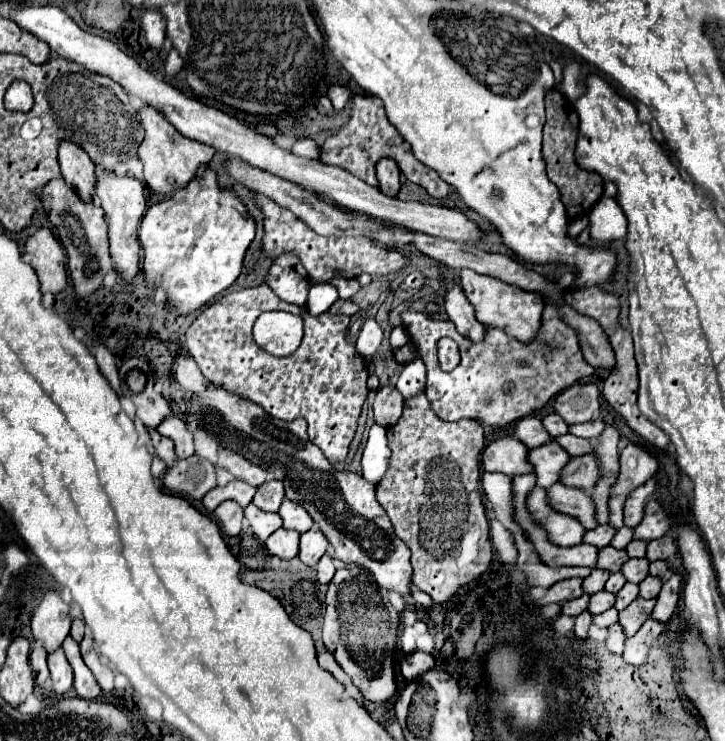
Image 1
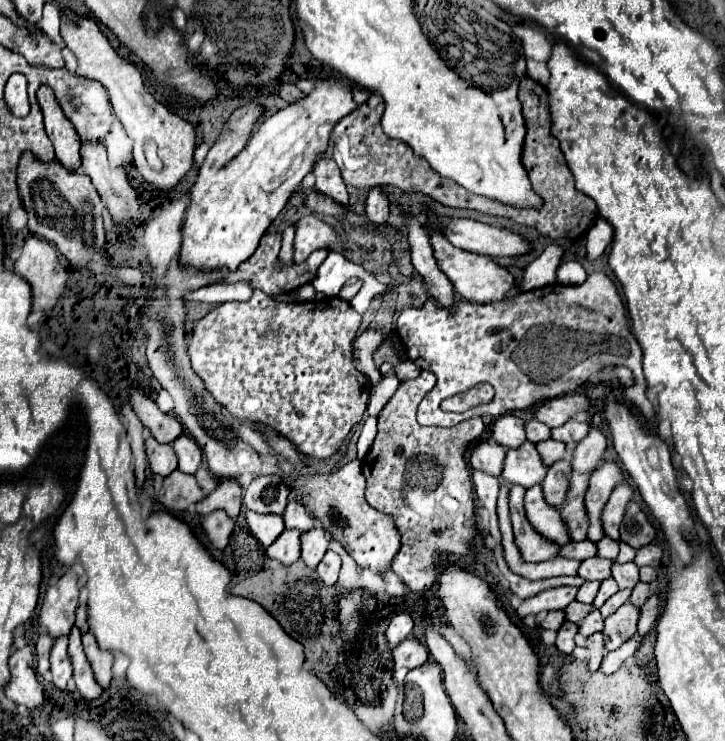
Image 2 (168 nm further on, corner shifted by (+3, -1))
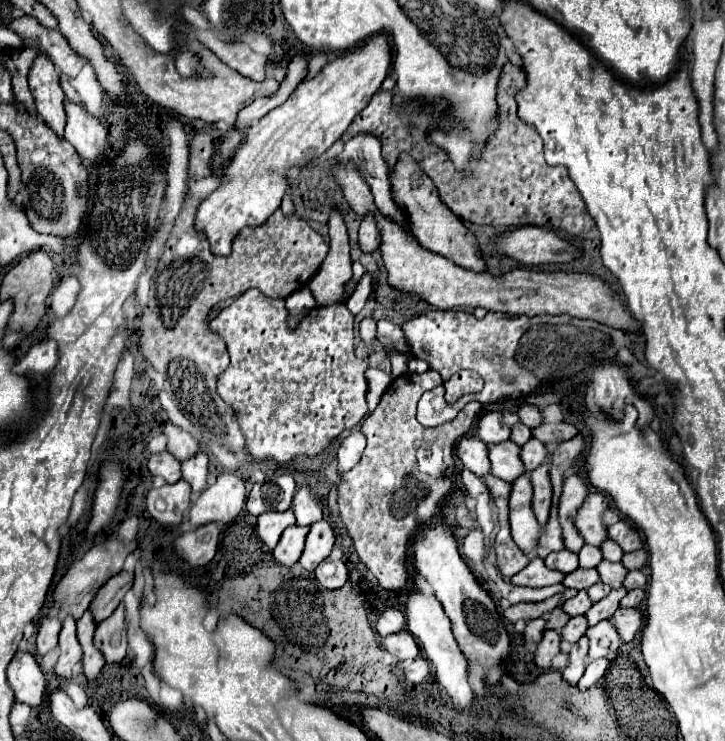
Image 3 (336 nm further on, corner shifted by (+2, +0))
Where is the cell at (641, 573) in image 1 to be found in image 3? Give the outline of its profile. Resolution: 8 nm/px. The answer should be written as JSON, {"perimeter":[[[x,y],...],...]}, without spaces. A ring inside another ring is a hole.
{"perimeter":[[[601,561],[597,565],[597,571],[601,575],[601,581],[611,585],[613,589],[621,589],[623,581],[625,581],[625,575],[629,573],[623,563],[611,563],[611,561]]]}

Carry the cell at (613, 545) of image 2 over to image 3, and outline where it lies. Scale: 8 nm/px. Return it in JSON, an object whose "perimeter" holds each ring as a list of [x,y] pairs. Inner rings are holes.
{"perimeter":[[[585,545],[581,551],[579,551],[579,567],[597,567],[597,563],[603,559],[601,555],[601,549],[599,547],[589,547]]]}

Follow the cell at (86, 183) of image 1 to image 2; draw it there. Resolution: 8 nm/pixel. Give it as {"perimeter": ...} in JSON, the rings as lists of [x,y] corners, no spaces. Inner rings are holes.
{"perimeter":[[[42,86],[38,90],[38,104],[42,108],[46,134],[54,144],[56,158],[70,170],[80,168],[80,136],[72,126],[72,122],[60,110],[54,90],[48,86]]]}

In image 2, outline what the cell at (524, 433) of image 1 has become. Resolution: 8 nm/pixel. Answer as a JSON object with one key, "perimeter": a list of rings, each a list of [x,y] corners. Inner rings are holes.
{"perimeter":[[[506,414],[506,416],[500,416],[496,422],[494,422],[494,428],[492,428],[492,438],[502,444],[504,448],[518,448],[526,436],[524,436],[524,422],[512,414]]]}

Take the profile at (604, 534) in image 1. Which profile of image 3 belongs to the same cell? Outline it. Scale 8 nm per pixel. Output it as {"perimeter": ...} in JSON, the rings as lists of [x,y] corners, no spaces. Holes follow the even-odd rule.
{"perimeter":[[[561,549],[561,551],[553,551],[545,557],[545,565],[551,567],[551,569],[559,569],[559,571],[565,571],[565,573],[571,573],[575,571],[579,565],[577,565],[577,553],[569,551],[569,549]]]}

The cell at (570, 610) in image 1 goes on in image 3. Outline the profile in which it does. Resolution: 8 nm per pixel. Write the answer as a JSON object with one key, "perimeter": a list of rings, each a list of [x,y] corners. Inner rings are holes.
{"perimeter":[[[533,619],[533,621],[529,621],[527,623],[527,629],[525,629],[525,639],[527,641],[535,641],[535,643],[539,643],[541,639],[543,639],[543,633],[545,633],[545,619]]]}

